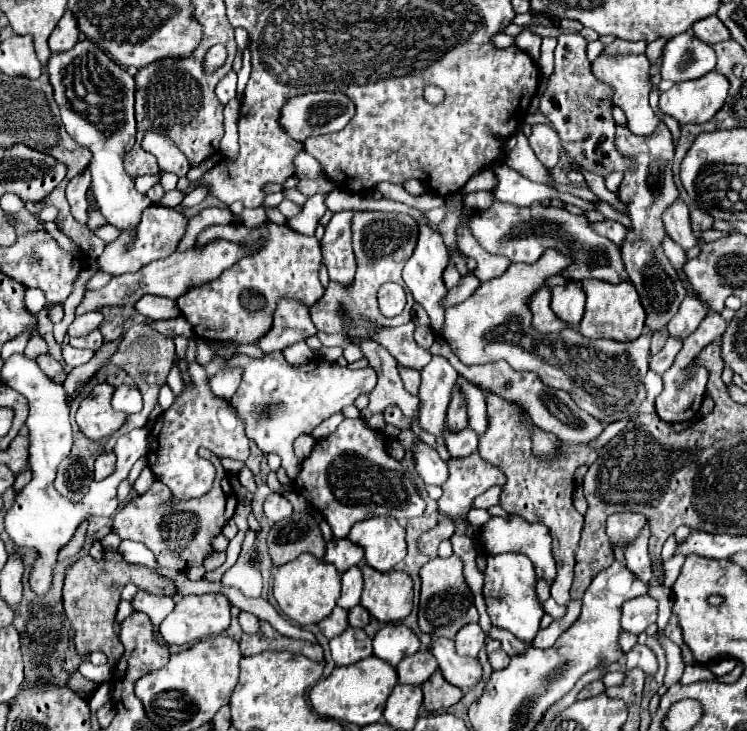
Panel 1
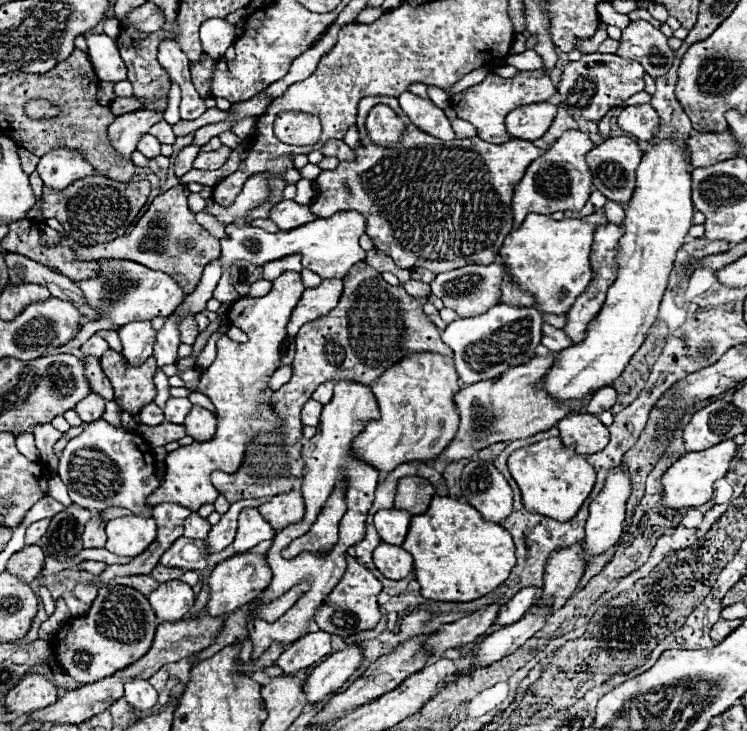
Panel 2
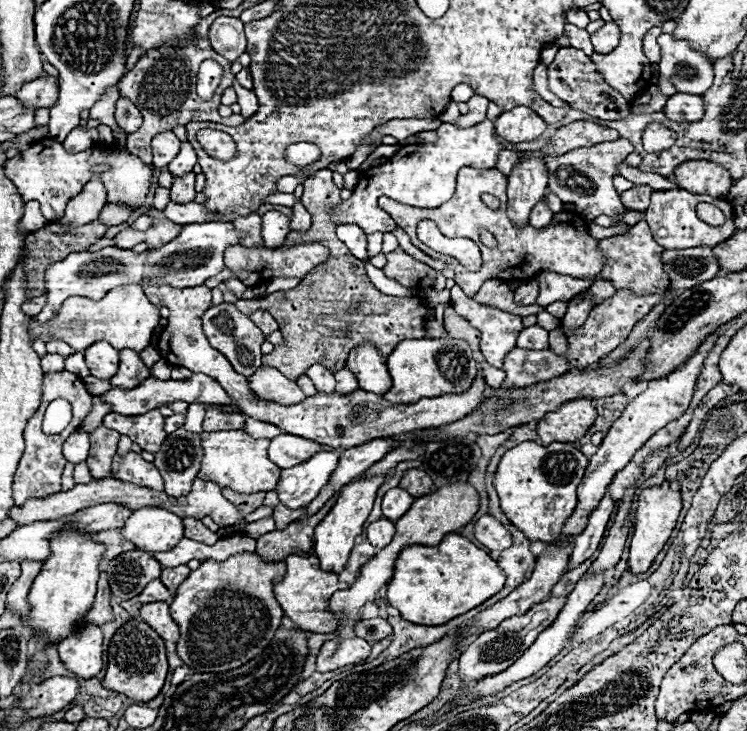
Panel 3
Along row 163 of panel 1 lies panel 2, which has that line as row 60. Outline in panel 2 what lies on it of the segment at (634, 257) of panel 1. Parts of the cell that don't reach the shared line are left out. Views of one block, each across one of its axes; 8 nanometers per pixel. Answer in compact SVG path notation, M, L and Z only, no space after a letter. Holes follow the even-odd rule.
M634 20L622 30L618 56L626 60L636 60L644 70L658 78L672 68L674 52L668 48L668 38L646 20Z

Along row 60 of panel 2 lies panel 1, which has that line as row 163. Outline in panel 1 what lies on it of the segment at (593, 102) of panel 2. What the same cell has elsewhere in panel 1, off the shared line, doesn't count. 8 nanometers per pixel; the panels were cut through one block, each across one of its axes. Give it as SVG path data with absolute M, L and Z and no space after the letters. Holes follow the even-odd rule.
M574 32L558 36L558 46L554 50L554 72L548 78L548 86L540 98L538 110L552 122L562 140L566 156L584 170L596 172L606 178L610 172L634 170L634 162L620 154L614 146L616 124L612 118L614 104L610 98L610 86L594 78L590 60L586 58L586 44L588 40Z

